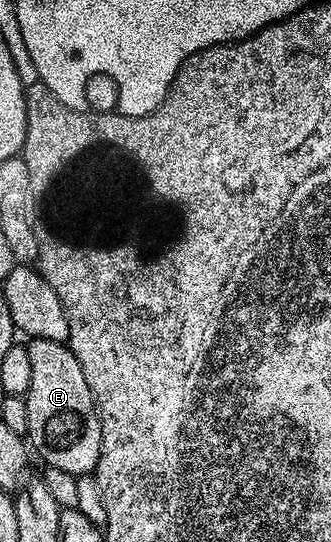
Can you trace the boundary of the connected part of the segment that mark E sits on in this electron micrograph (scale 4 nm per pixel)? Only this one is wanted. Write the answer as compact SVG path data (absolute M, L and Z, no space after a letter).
M35 338L28 343L28 348L31 388L23 397L29 425L27 438L36 457L38 454L49 468L59 468L76 476L92 475L97 469L101 451L101 420L79 360L75 360L64 342Z

